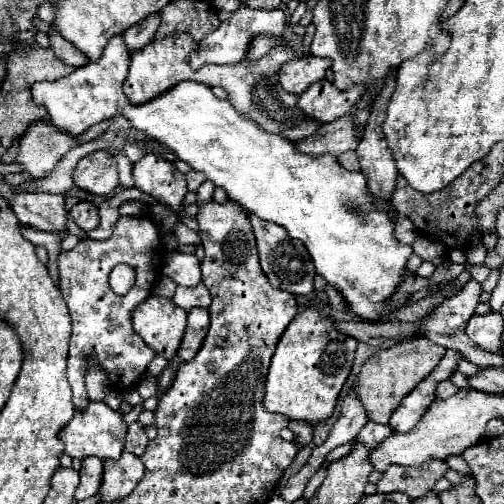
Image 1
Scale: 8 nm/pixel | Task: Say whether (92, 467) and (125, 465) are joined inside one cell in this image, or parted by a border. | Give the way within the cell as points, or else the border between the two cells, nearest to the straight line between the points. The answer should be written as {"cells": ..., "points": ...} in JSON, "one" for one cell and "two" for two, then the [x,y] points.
{"cells":"two","points":[[98,496],[104,475],[103,461]]}

